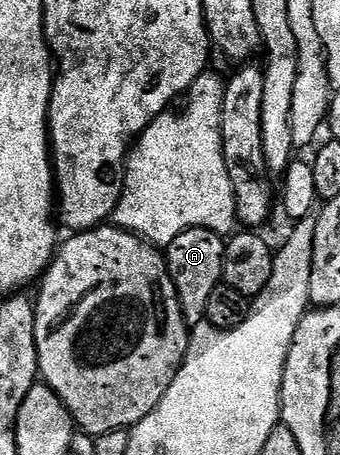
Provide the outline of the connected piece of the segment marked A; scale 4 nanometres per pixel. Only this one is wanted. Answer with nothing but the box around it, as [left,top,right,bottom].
[165,227,227,325]

